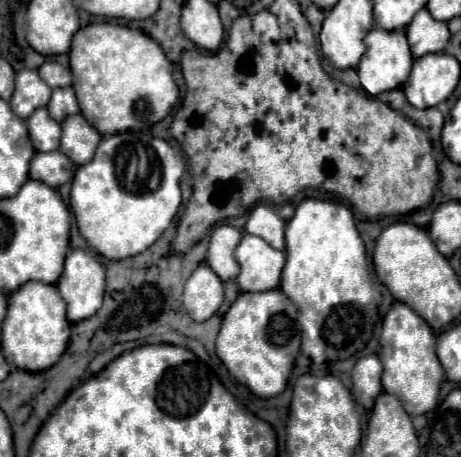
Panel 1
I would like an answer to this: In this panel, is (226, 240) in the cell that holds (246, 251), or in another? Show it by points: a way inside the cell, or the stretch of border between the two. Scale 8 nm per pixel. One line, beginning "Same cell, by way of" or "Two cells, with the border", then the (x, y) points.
Two cells, with the border (236, 280), (237, 275), (239, 275), (240, 273), (240, 265), (237, 261), (237, 258), (235, 257), (235, 251), (237, 245), (241, 242), (243, 232)

